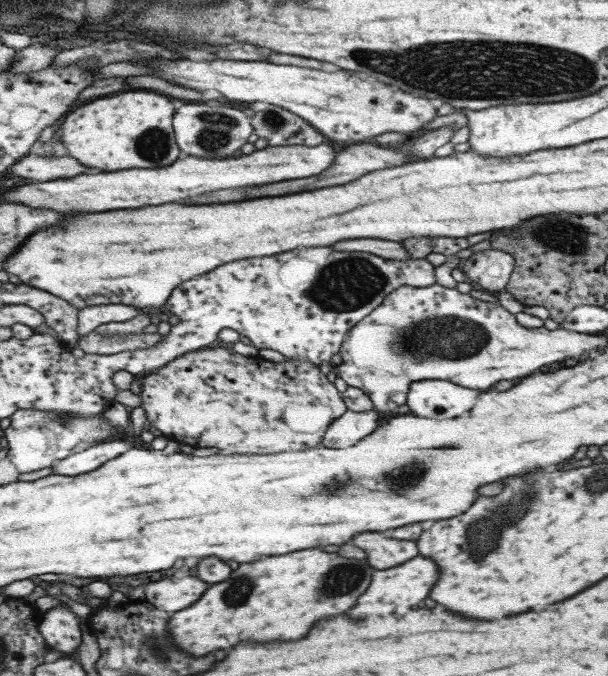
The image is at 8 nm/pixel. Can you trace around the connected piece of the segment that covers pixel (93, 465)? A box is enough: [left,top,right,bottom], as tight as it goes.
[50,440,130,476]

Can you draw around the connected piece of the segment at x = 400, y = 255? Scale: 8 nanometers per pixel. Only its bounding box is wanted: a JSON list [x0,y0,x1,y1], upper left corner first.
[330,238,412,260]

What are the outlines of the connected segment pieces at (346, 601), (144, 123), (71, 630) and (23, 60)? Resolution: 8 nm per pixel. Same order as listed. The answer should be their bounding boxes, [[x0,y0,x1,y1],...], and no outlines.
[[168,548,374,658],[59,92,179,172],[38,606,82,656],[8,44,59,73]]

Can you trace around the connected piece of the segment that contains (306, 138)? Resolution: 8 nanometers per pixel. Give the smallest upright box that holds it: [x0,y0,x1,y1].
[250,104,325,147]

